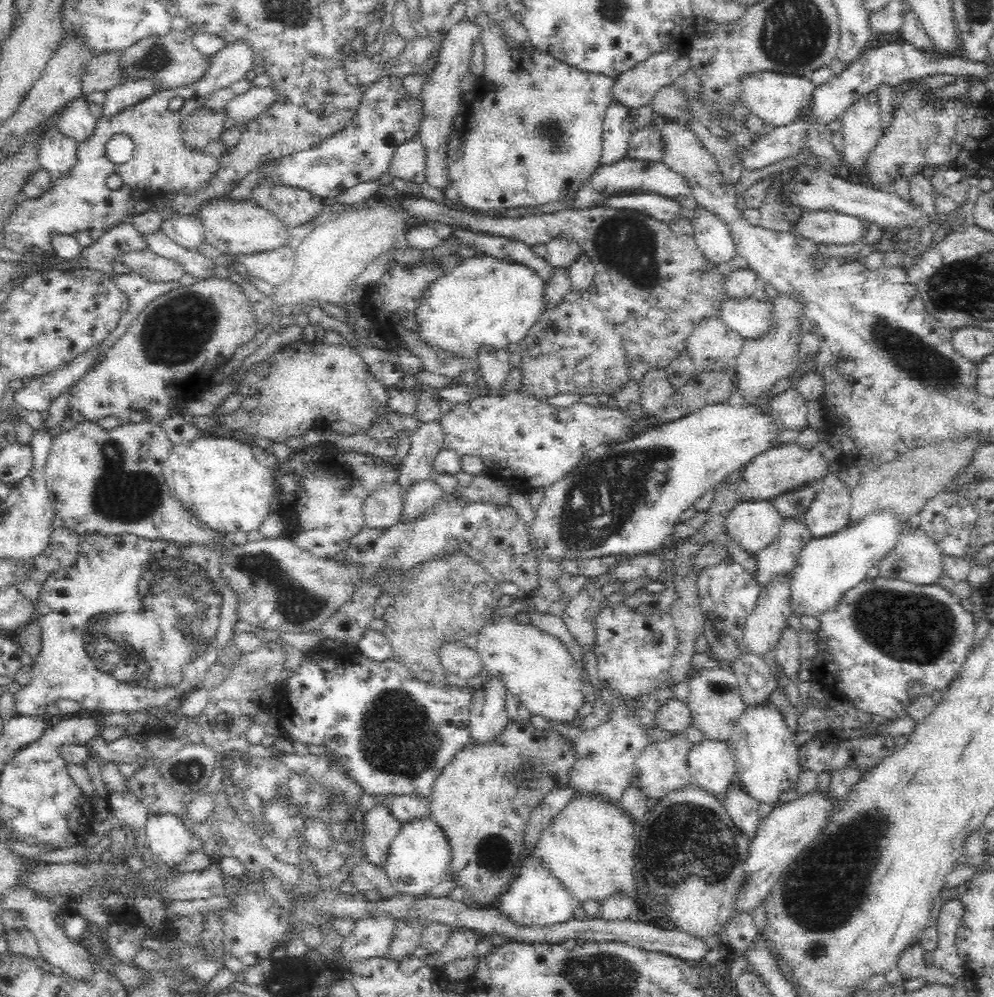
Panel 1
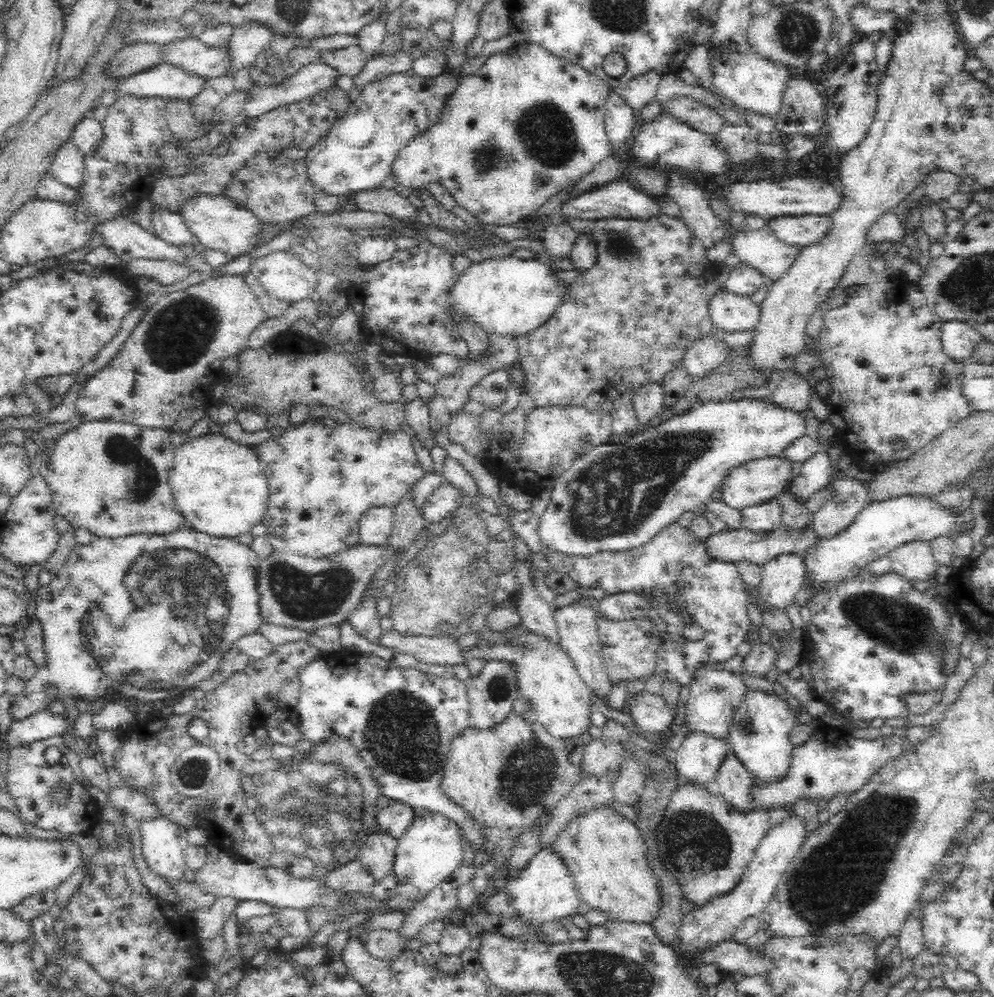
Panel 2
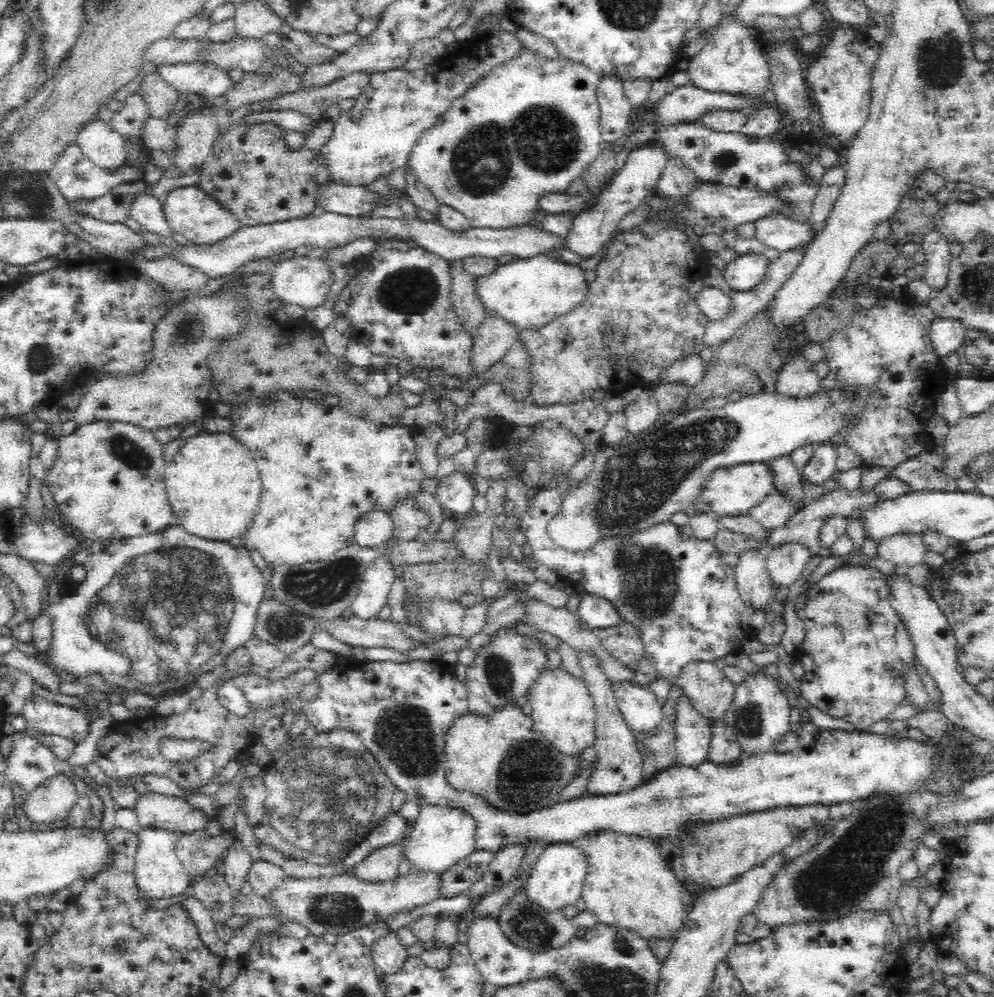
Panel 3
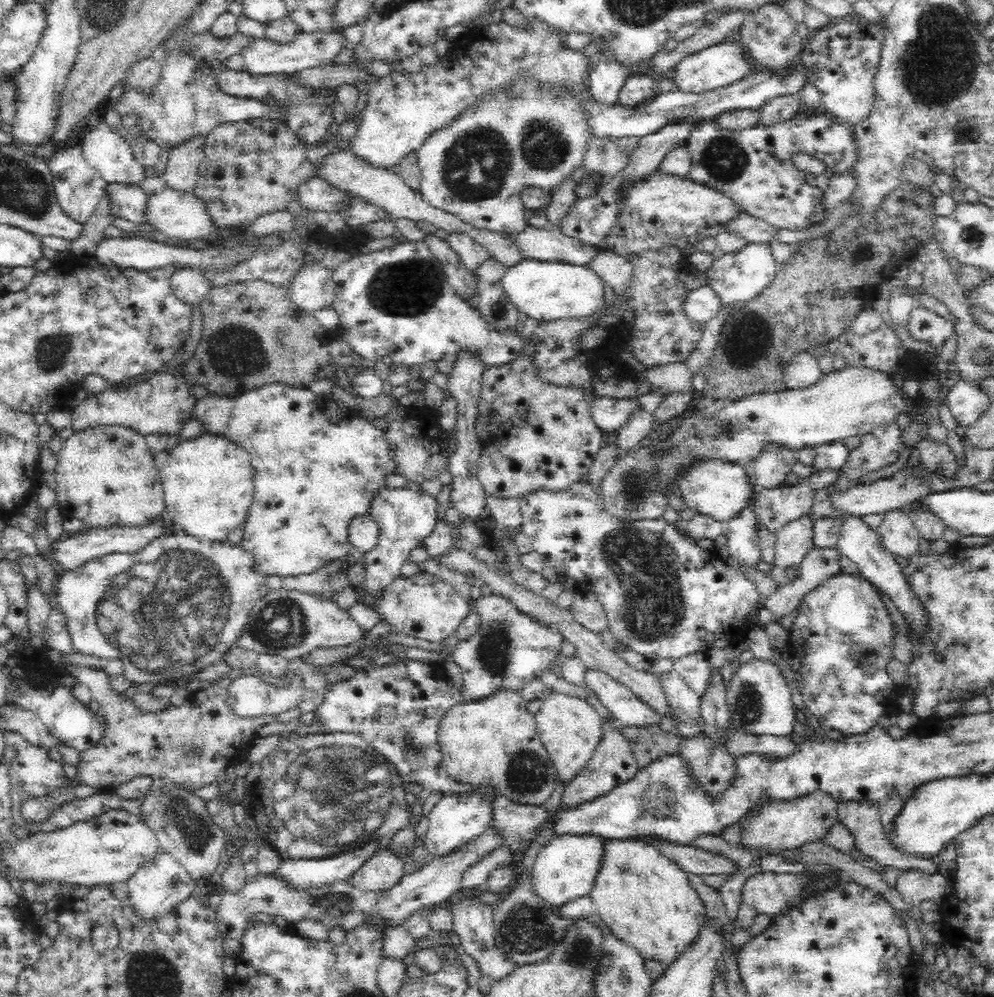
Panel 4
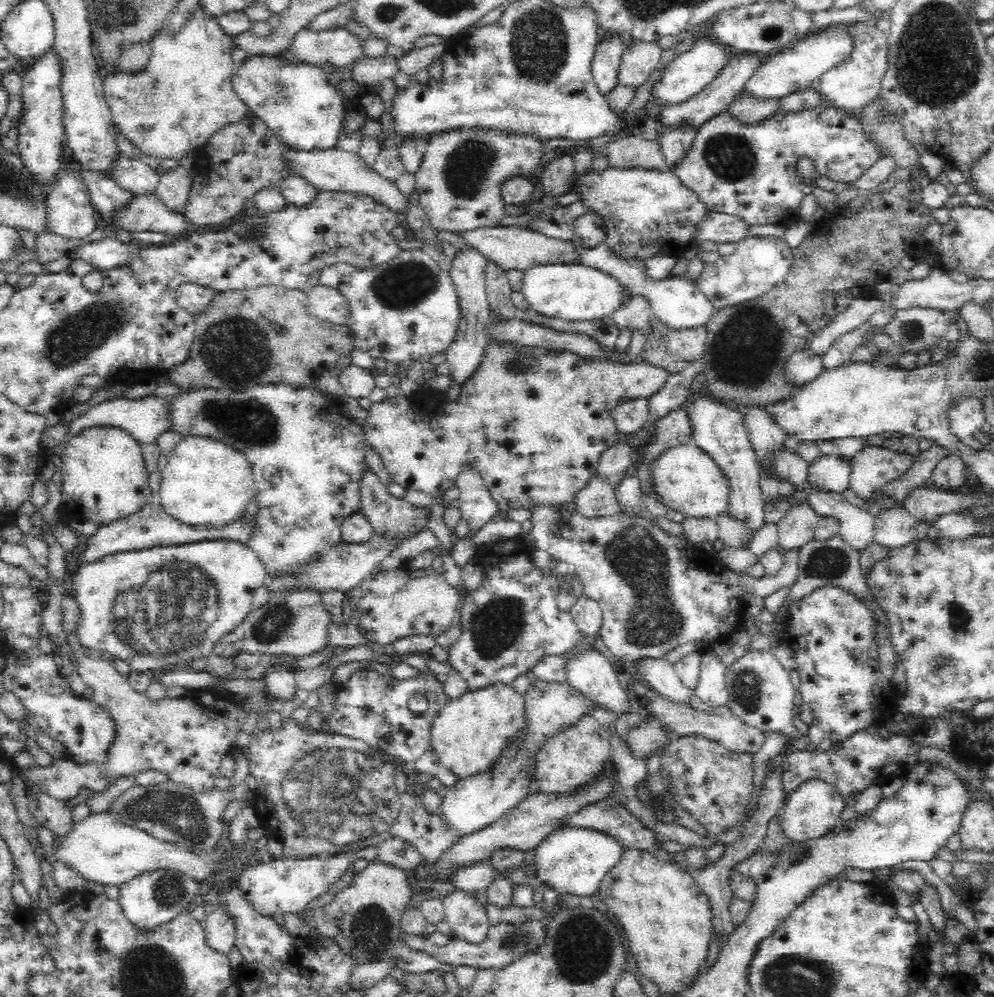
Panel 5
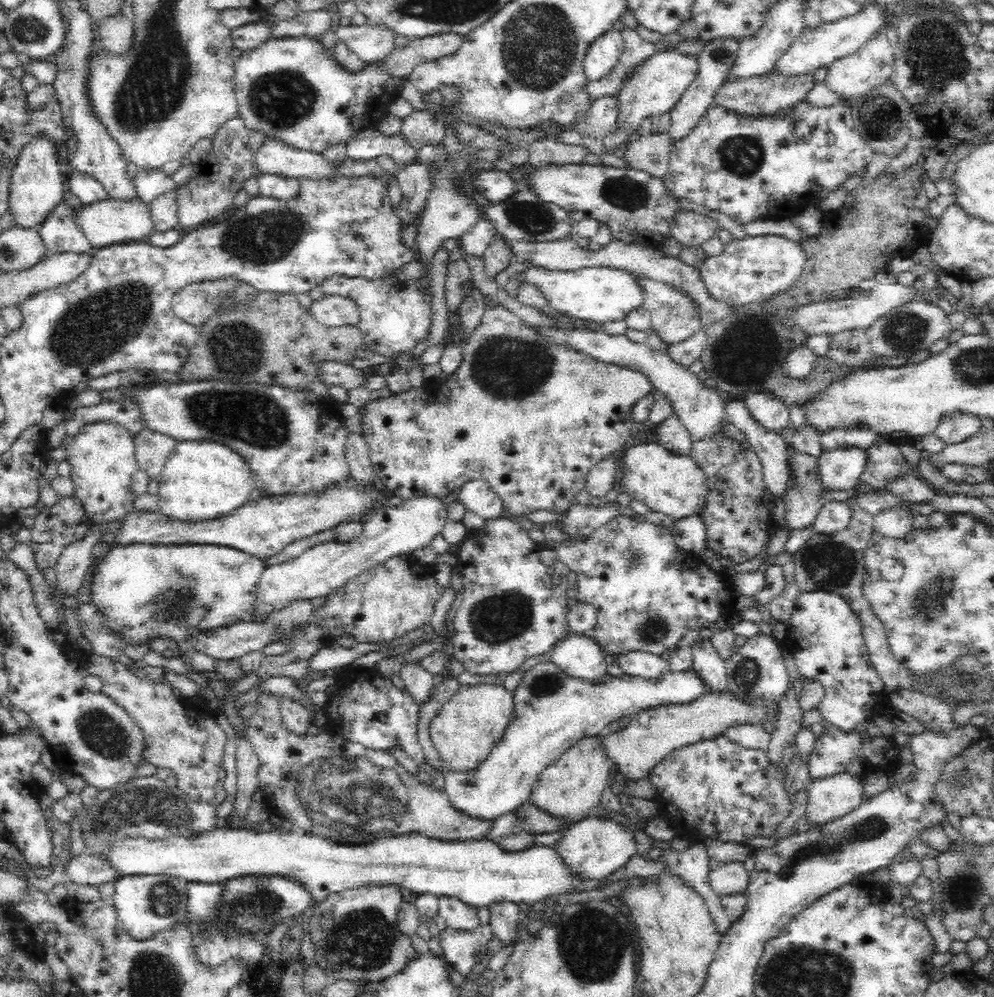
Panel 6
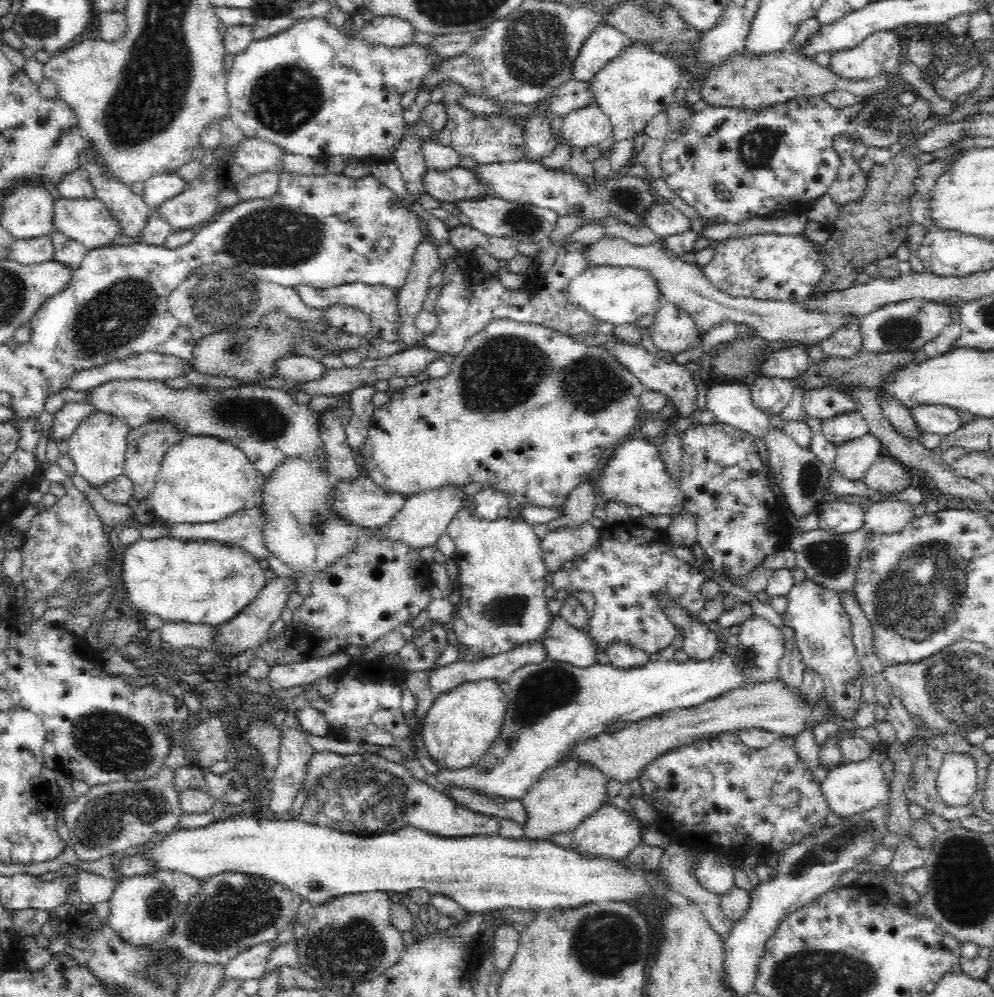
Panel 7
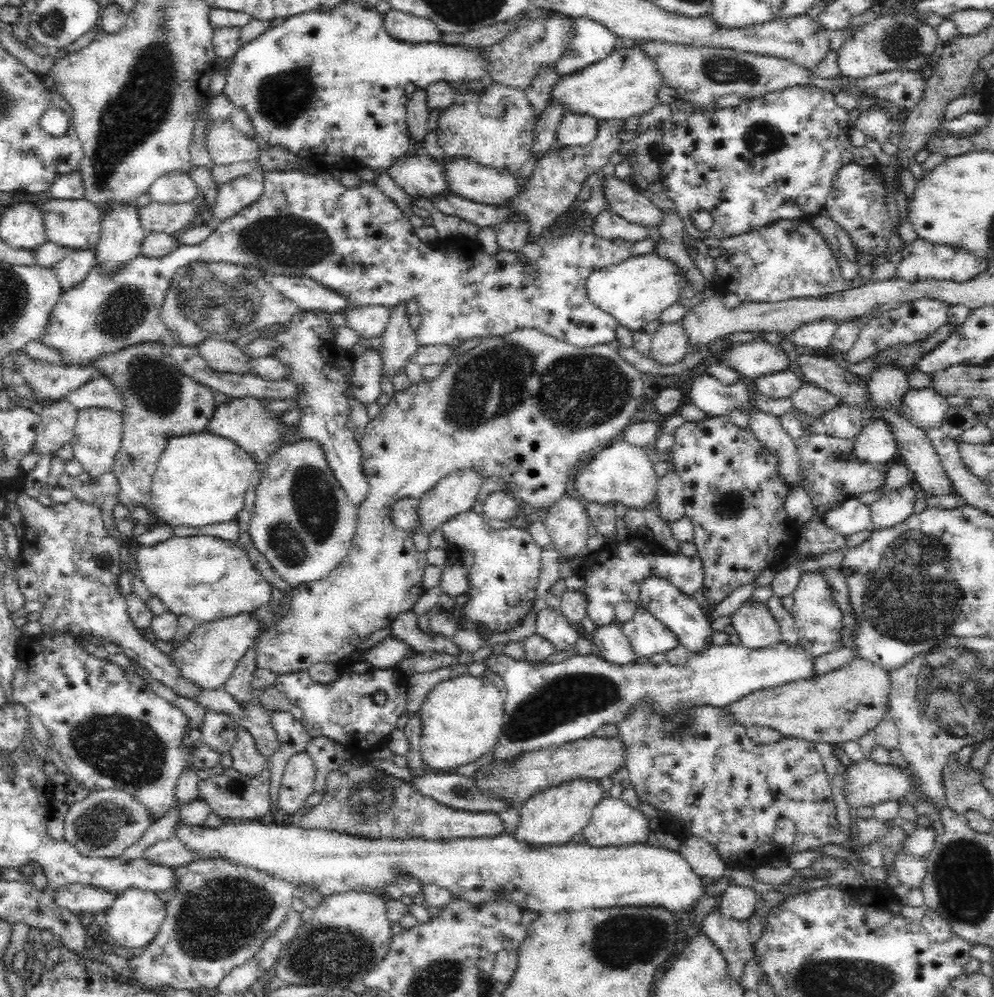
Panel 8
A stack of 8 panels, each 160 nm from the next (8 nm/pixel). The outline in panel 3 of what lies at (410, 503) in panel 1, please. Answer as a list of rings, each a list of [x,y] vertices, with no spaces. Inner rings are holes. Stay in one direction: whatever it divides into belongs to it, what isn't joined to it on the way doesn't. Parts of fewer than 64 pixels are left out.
[[[455,471],[438,484],[435,500],[447,515],[466,515],[473,511],[473,500],[477,494],[473,480]]]

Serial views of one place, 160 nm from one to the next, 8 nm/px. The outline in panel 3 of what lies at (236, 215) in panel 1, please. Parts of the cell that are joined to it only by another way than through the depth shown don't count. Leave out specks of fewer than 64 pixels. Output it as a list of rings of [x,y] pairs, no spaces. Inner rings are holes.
[[[200,186],[176,187],[163,197],[164,213],[168,217],[170,227],[176,232],[183,234],[185,238],[194,245],[216,245],[228,238],[233,232],[241,227],[236,215],[212,198]]]

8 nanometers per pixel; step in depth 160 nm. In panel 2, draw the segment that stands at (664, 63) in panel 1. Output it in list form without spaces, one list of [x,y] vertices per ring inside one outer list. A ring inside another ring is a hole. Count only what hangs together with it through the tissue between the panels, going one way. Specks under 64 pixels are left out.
[[[656,70],[634,75],[634,78],[628,79],[628,82],[619,87],[617,92],[634,112],[639,113],[649,102],[655,100],[662,75],[663,73]]]

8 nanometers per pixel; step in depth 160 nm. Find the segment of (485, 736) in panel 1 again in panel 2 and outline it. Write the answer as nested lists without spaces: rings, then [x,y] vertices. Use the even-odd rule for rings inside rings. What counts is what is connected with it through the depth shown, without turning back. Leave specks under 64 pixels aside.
[[[488,662],[476,676],[465,680],[470,701],[470,726],[474,730],[488,730],[502,724],[513,712],[513,702],[518,697],[518,688],[513,672],[501,662]]]

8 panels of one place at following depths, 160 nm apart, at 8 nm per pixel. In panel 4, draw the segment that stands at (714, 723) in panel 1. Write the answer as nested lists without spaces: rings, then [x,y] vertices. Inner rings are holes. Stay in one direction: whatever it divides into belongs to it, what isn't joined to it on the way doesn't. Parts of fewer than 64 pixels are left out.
[[[697,652],[678,658],[673,661],[673,669],[698,696],[702,696],[710,688],[714,668],[705,653]]]

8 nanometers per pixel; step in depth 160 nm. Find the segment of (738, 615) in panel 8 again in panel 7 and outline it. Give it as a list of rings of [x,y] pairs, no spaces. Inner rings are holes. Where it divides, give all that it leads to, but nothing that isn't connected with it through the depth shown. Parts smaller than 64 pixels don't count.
[[[752,616],[740,625],[738,644],[731,651],[734,655],[733,665],[742,675],[743,684],[760,684],[779,679],[779,666],[786,650],[783,632],[760,616]]]

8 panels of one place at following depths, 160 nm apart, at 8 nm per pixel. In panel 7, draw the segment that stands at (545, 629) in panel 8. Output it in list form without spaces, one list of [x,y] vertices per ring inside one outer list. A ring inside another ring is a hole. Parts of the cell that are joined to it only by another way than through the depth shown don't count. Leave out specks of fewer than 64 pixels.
[[[559,615],[554,616],[542,640],[548,659],[567,662],[578,668],[588,668],[603,658],[588,633],[576,630]]]

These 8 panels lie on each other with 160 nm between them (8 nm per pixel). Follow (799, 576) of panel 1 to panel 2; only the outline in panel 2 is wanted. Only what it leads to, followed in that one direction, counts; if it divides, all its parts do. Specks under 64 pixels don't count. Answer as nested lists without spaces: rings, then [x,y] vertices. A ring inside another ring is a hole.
[[[912,496],[866,505],[845,530],[834,537],[816,541],[801,555],[808,594],[816,595],[826,588],[852,580],[854,576],[862,574],[868,564],[876,562],[882,556],[888,556],[894,548],[906,542],[932,541],[940,536],[945,537],[968,520],[966,517],[952,517],[937,506],[932,498]]]

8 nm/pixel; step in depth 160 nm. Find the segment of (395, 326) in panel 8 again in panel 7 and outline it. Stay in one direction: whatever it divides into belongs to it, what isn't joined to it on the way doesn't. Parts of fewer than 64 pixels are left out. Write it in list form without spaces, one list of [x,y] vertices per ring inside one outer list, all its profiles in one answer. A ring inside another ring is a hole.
[[[424,235],[417,246],[412,266],[398,294],[398,311],[402,322],[400,330],[402,338],[399,342],[404,343],[408,348],[416,344],[419,332],[414,320],[424,306],[424,300],[430,288],[430,276],[440,268],[440,264],[442,260],[438,254],[438,248],[432,244],[432,241],[426,240]]]

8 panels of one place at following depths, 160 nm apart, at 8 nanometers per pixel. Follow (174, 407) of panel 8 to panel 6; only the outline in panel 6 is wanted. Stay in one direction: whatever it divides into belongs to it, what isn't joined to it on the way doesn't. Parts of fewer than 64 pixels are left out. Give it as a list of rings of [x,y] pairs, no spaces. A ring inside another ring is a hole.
[[[144,430],[133,438],[139,470],[145,470],[152,480],[158,480],[177,441],[175,438],[152,430]]]

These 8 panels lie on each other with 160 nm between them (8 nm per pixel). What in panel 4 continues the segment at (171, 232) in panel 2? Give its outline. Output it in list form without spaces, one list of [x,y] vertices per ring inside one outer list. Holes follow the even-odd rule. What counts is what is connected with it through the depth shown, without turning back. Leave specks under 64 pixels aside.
[[[108,184],[107,193],[110,193],[109,200],[112,216],[129,220],[136,226],[150,225],[148,219],[146,219],[148,196],[138,184]]]

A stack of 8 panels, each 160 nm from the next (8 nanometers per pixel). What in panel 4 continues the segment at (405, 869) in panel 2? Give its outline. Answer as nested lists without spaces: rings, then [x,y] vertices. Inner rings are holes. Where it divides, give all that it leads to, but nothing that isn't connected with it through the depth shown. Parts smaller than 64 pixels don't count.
[[[478,787],[478,792],[470,792],[470,794],[446,794],[442,799],[432,808],[428,814],[428,830],[422,837],[423,848],[432,856],[432,858],[444,858],[446,854],[453,853],[454,850],[460,850],[462,846],[473,841],[477,836],[480,836],[491,823],[491,810],[489,805],[490,798],[496,796],[493,790],[489,788]]]

